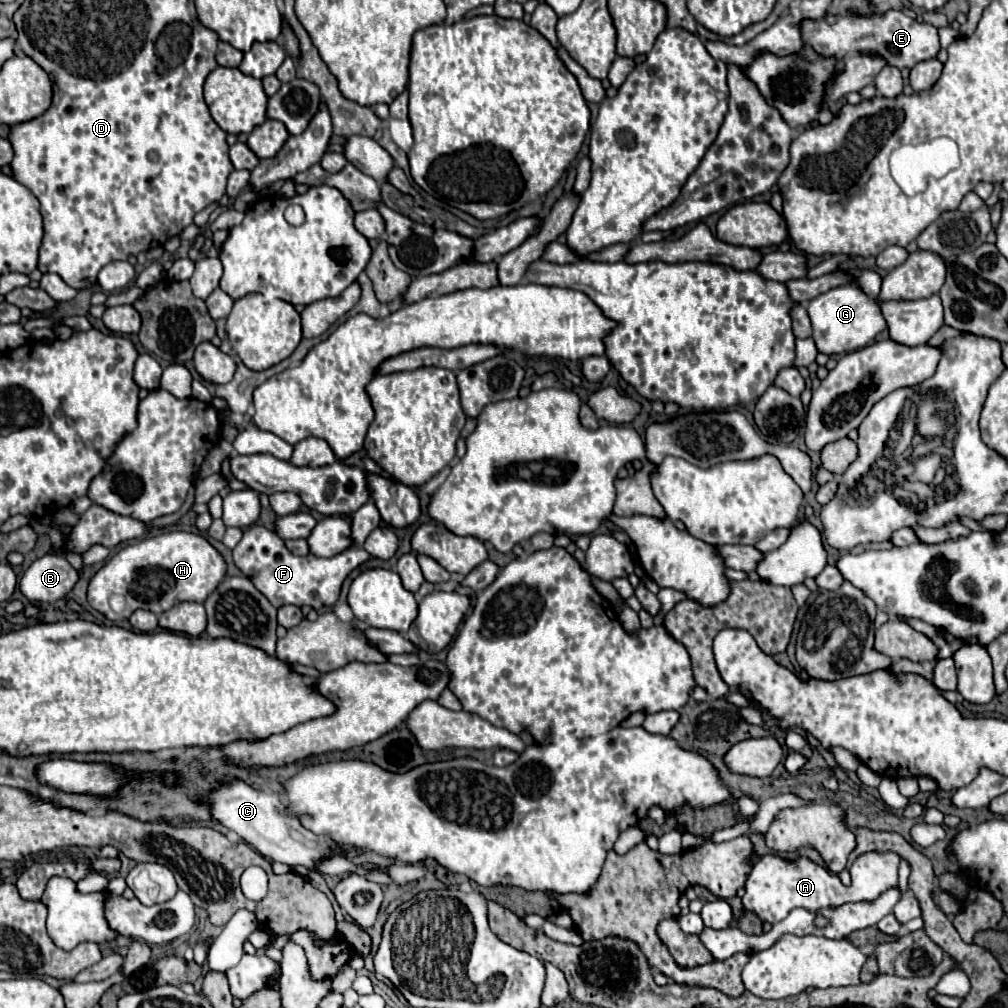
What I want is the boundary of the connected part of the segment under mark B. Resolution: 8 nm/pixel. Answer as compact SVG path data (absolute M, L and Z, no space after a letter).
M47 554L29 566L19 586L31 602L57 602L67 598L77 580L77 570L63 556Z

